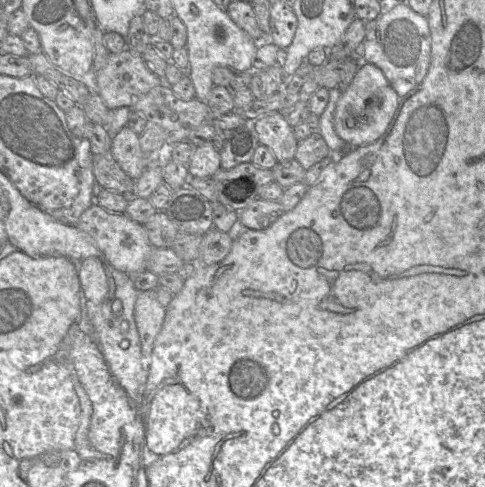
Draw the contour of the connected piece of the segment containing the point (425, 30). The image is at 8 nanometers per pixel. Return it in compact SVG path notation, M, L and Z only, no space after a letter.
M399 3L389 12L367 22L361 58L381 69L402 98L422 82L430 66L431 34L427 16L416 13L407 3Z

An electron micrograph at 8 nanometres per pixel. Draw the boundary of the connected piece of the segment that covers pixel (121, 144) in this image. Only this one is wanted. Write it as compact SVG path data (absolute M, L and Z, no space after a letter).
M128 126L112 137L111 152L121 169L133 180L146 169L140 147L140 136Z

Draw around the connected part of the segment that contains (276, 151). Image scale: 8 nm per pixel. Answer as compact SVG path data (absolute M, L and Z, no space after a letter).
M274 112L261 116L254 121L254 126L260 145L268 147L278 162L294 159L299 141L285 113Z

